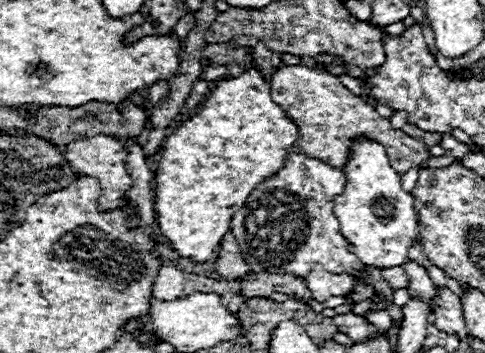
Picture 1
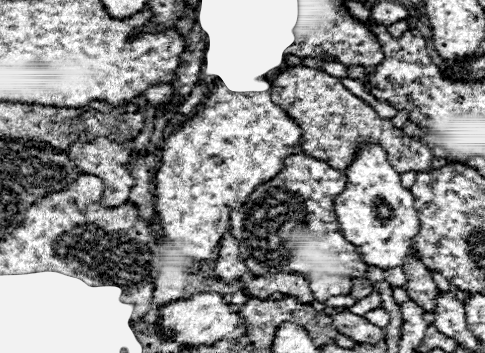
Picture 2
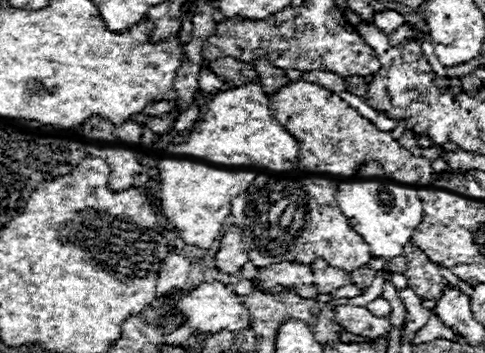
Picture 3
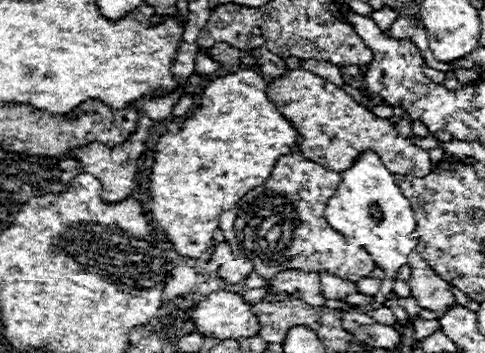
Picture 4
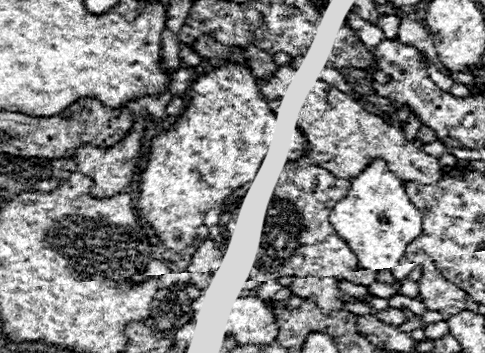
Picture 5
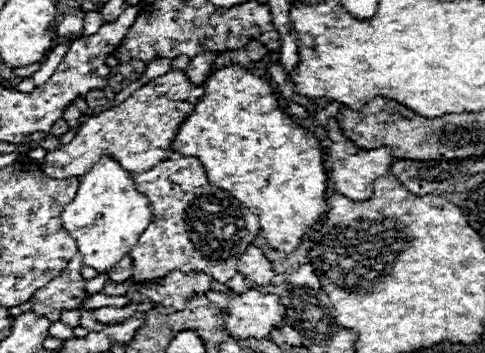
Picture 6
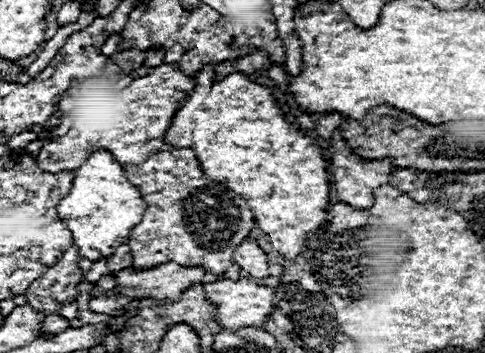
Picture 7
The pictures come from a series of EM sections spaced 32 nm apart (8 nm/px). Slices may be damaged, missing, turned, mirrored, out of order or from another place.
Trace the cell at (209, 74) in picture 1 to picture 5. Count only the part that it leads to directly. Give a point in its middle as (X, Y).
(190, 58)

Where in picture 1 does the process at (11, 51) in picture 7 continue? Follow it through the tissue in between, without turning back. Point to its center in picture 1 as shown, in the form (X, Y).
(455, 15)

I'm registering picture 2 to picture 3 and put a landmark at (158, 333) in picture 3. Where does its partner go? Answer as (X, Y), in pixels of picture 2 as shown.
(156, 343)

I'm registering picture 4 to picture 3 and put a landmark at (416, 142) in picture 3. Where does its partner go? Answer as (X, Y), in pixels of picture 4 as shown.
(412, 130)

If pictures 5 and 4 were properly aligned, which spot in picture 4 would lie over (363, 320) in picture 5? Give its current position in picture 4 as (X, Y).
(351, 316)

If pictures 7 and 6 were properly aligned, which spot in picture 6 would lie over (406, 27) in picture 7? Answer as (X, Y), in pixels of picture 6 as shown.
(402, 18)

